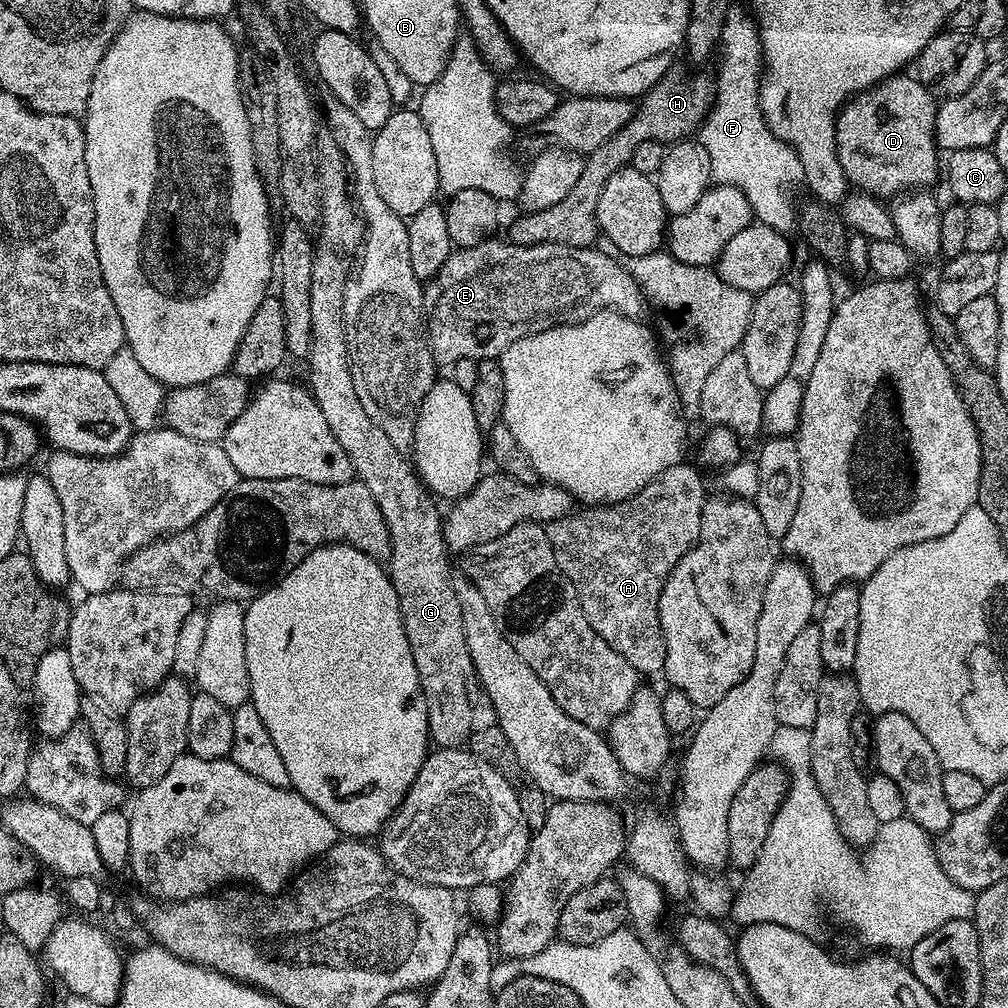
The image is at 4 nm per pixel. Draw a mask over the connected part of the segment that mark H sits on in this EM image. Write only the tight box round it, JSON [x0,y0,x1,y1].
[507,76,714,248]

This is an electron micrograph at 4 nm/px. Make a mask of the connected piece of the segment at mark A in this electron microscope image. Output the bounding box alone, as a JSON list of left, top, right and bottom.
[547,462,705,674]

